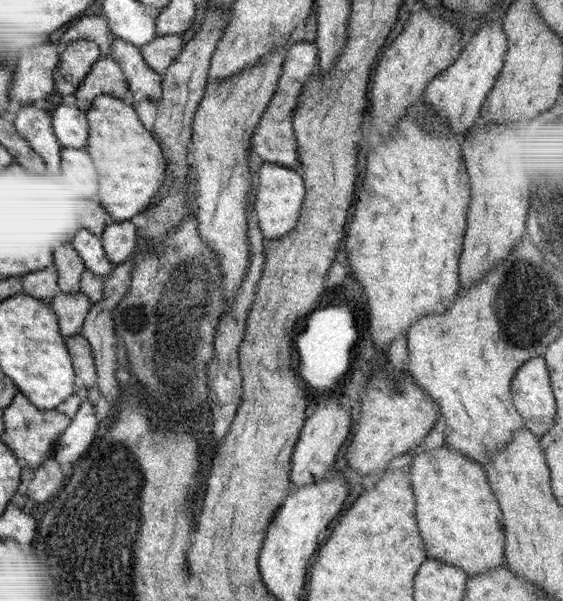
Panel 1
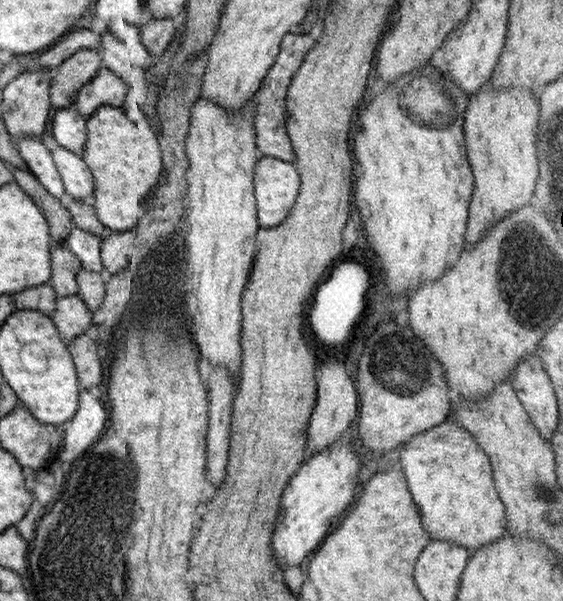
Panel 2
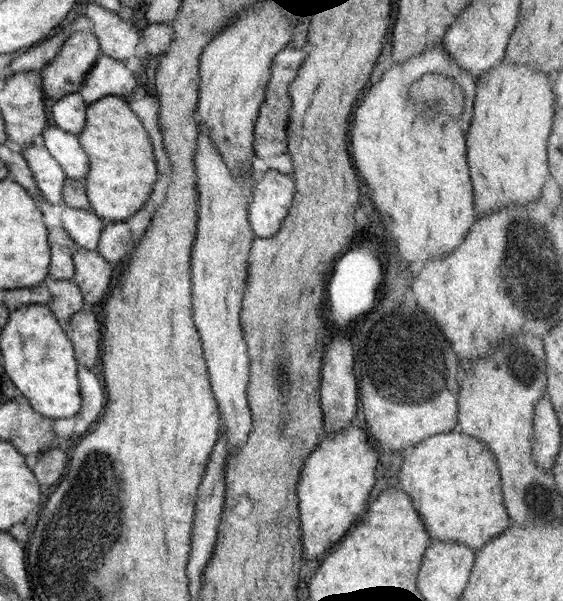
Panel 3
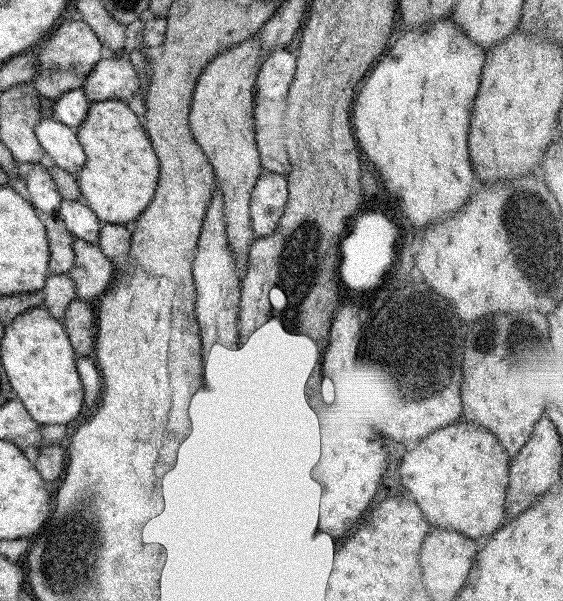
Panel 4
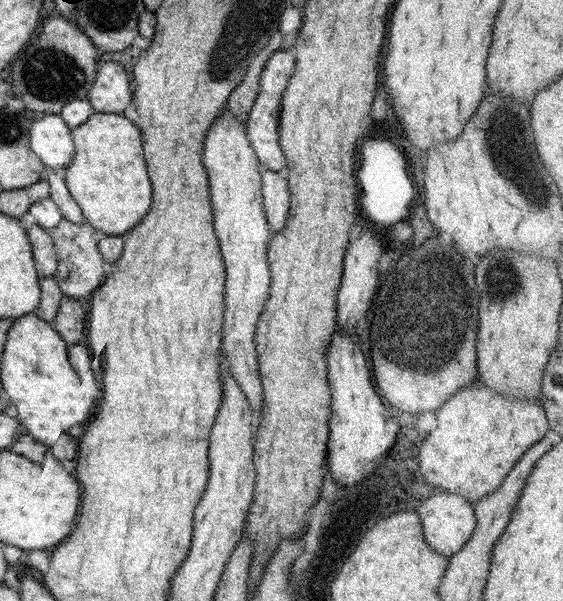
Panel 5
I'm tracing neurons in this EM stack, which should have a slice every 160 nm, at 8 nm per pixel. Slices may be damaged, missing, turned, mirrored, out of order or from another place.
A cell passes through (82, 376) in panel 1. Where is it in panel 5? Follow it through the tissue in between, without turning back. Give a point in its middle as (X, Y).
(70, 323)

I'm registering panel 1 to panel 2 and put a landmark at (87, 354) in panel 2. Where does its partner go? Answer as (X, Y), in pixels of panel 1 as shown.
(86, 344)

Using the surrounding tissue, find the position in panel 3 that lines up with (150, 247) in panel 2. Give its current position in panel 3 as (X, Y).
(151, 257)

